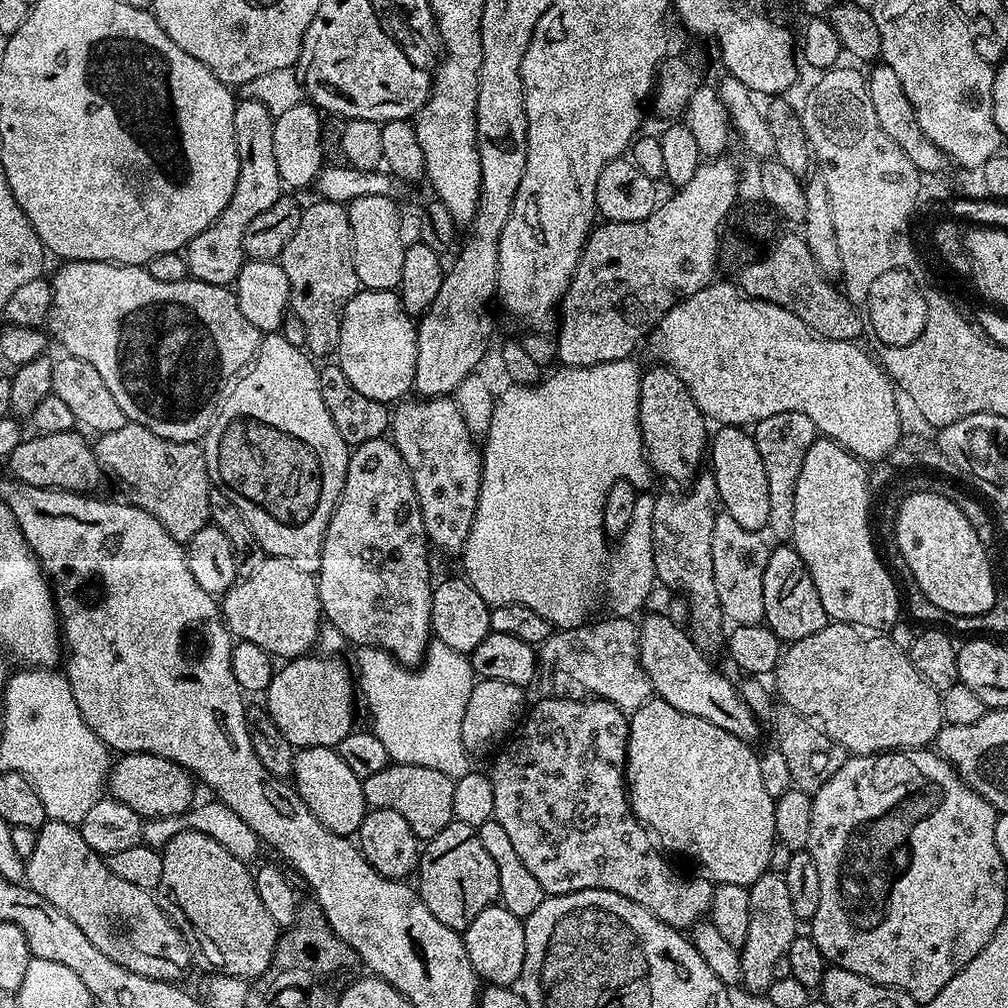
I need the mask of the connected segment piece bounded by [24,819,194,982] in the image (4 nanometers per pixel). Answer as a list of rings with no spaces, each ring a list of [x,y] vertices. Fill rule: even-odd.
[[[44,821],[36,833],[34,854],[24,865],[24,880],[50,906],[58,906],[70,922],[75,922],[106,958],[126,966],[126,970],[134,970],[134,974],[180,982],[194,964],[188,941],[164,912],[159,899],[149,889],[134,886],[109,870],[102,857],[86,846],[86,838],[82,838],[77,825]]]

